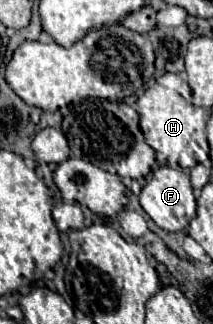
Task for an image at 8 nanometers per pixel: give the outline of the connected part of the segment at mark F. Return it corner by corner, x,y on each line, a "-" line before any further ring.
169,166
157,168
153,172
153,178
143,186
143,190
139,194
139,202
141,202
143,210
151,216
151,220
167,232
185,230
197,214
197,202
195,202
193,188
189,182
189,174
185,174
181,170
173,170

